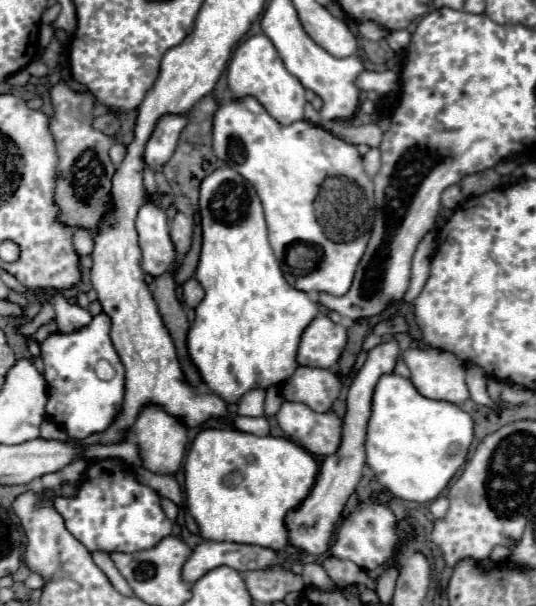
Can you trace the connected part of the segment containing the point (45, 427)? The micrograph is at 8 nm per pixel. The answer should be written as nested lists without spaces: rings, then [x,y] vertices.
[[[45,420],[45,422],[41,424],[41,434],[39,434],[39,438],[43,438],[43,440],[67,440],[67,434],[65,434],[55,422]]]

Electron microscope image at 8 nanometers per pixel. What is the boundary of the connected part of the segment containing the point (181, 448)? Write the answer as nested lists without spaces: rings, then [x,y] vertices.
[[[149,404],[149,406],[143,406],[139,416],[137,416],[137,422],[133,426],[133,442],[139,446],[141,450],[141,458],[143,458],[143,466],[151,472],[171,472],[175,474],[179,468],[181,468],[181,462],[183,462],[183,456],[185,456],[185,446],[189,442],[187,438],[187,426],[171,416],[169,412],[165,412],[161,406],[157,404]]]

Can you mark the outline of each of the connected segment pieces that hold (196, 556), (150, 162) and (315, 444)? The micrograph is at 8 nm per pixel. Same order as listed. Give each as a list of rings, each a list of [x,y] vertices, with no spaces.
[[[205,542],[199,544],[191,558],[183,568],[183,578],[187,582],[197,582],[209,570],[219,566],[229,566],[237,572],[249,570],[269,570],[281,564],[279,550],[263,548],[263,546],[249,546],[249,544],[235,544],[235,542]]]
[[[169,114],[169,116],[159,118],[159,122],[147,142],[147,148],[145,148],[145,162],[153,172],[159,170],[173,156],[179,134],[185,124],[187,124],[187,116]]]
[[[283,402],[277,422],[287,438],[311,454],[329,456],[341,444],[341,418],[331,412],[315,412],[299,402]]]

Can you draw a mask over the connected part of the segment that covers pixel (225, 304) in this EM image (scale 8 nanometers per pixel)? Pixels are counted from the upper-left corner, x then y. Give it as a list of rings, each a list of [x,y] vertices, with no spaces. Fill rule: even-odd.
[[[217,168],[215,172],[211,172],[203,182],[201,182],[201,198],[199,198],[199,210],[201,210],[201,226],[203,226],[203,248],[201,248],[201,258],[199,258],[199,266],[197,266],[197,272],[195,272],[195,278],[199,280],[199,284],[203,286],[205,290],[205,298],[201,300],[201,304],[195,308],[195,322],[191,324],[189,328],[189,334],[187,334],[187,348],[189,348],[189,356],[193,360],[193,364],[199,368],[199,374],[203,378],[203,382],[207,384],[207,388],[217,394],[219,398],[225,400],[225,404],[237,404],[245,392],[253,390],[253,388],[267,388],[267,386],[273,386],[273,384],[281,384],[285,382],[289,376],[293,376],[293,372],[299,368],[297,364],[297,344],[301,340],[301,332],[311,324],[311,320],[317,316],[319,312],[319,304],[313,302],[309,298],[309,294],[289,286],[283,278],[283,272],[279,268],[279,262],[275,260],[273,256],[273,250],[269,246],[269,240],[267,240],[267,226],[265,226],[265,216],[263,216],[263,208],[261,208],[261,200],[257,196],[257,192],[253,190],[253,186],[243,178],[239,176],[233,168]]]

